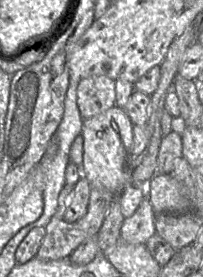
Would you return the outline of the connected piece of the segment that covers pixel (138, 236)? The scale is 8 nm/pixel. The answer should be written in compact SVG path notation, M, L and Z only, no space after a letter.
M146 196L135 213L124 219L120 239L126 243L145 245L155 233L155 212Z

